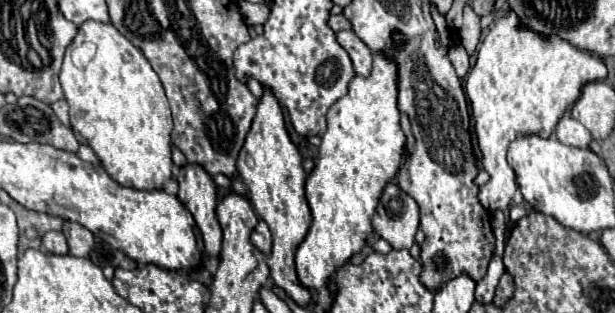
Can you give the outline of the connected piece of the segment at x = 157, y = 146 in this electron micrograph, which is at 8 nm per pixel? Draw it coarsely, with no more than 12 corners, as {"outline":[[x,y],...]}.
{"outline":[[86,20],[60,84],[122,186],[172,176],[172,114],[146,56]]}

